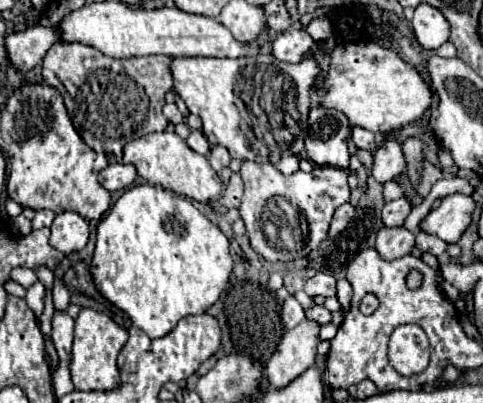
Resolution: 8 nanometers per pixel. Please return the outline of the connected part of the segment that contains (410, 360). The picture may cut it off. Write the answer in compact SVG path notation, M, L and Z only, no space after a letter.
M415 324L397 326L389 340L389 360L401 376L425 370L429 366L429 342L423 328Z

